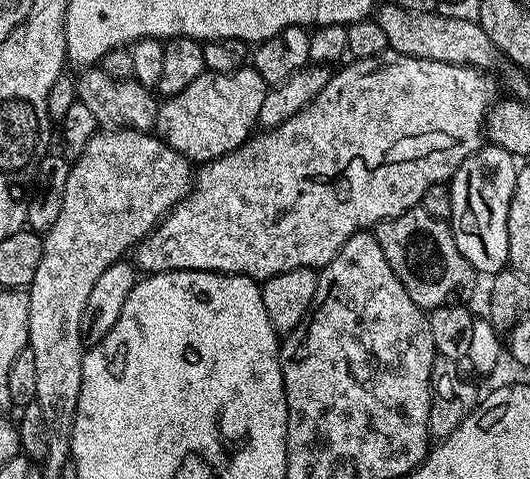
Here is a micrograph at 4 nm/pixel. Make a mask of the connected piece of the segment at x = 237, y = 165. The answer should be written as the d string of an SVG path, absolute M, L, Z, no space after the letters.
M390 49L383 55L353 59L337 70L332 72L330 83L323 85L318 95L306 107L299 109L295 117L283 121L277 127L262 130L262 135L254 134L246 139L243 146L211 160L196 172L189 194L137 244L135 266L138 272L154 275L164 271L224 271L226 275L246 275L264 281L273 275L287 273L287 269L320 269L332 259L333 254L343 249L343 245L355 232L376 228L385 219L402 215L418 206L423 193L427 193L431 185L452 180L459 165L463 165L467 157L474 155L483 146L485 117L495 102L495 94L493 95L493 79L482 68L400 55Z

